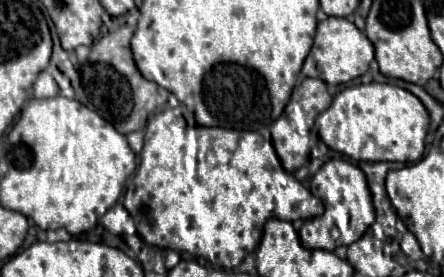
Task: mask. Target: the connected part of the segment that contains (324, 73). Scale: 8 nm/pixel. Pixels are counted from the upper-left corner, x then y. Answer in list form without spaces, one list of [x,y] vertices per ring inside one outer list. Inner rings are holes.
[[[326,17],[324,21],[318,23],[314,47],[304,61],[302,73],[306,77],[316,77],[326,83],[338,85],[364,75],[372,59],[374,59],[374,45],[352,21],[348,21],[346,17]]]

